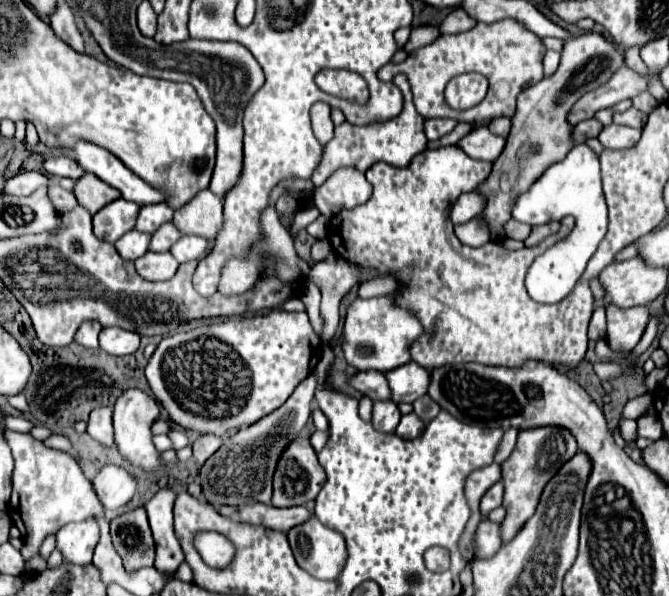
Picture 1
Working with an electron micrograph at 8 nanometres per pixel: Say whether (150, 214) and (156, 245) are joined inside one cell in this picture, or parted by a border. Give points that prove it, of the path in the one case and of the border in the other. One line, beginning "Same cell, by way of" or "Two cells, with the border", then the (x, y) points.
Two cells, with the border (152, 234), (155, 233), (155, 231), (157, 231), (157, 229), (159, 229), (161, 225), (167, 224), (169, 221), (172, 221)

